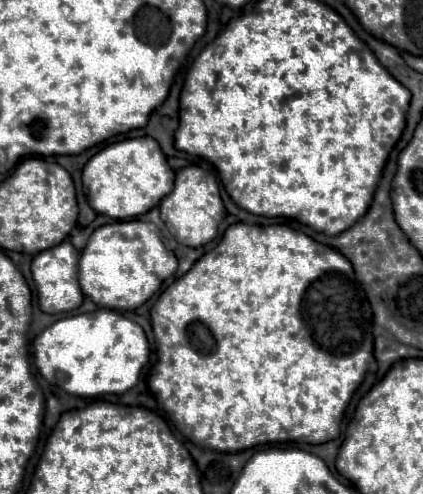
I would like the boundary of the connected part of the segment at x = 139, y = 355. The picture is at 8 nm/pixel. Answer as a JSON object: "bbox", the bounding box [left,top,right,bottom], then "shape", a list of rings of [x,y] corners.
{"bbox":[33,309,151,397],"shape":[[[109,309],[59,319],[35,337],[33,351],[39,373],[49,383],[79,397],[129,391],[135,387],[151,353],[143,329],[119,311]]]}

